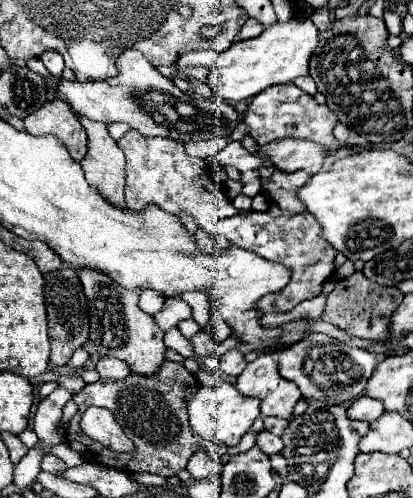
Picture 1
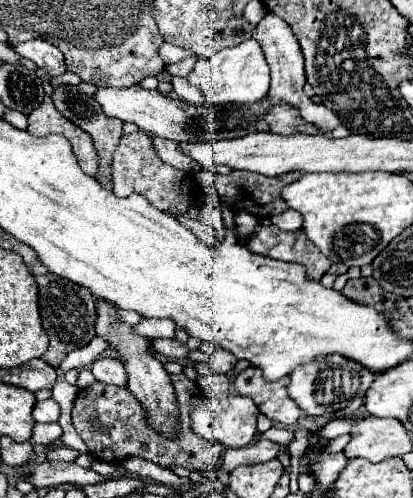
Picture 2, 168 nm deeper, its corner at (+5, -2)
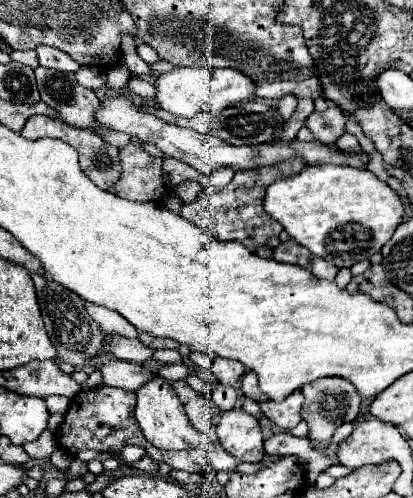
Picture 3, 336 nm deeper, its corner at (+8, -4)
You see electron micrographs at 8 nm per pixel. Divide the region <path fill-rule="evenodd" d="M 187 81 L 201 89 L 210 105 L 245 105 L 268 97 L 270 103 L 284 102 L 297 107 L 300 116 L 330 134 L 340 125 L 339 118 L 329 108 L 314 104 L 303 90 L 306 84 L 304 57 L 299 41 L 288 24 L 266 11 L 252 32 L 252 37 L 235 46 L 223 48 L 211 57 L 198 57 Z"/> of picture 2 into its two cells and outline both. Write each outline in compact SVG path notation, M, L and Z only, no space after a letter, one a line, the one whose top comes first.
M266 11L263 19L254 27L252 37L261 44L265 61L267 61L267 65L270 68L270 88L268 93L270 103L284 102L297 107L300 111L300 116L304 120L307 120L310 124L315 124L316 128L321 128L328 134L337 128L340 125L340 121L335 112L327 107L314 104L303 90L306 84L304 57L299 41L297 41L288 24L272 11Z
M253 37L235 46L223 48L211 57L198 57L187 81L201 89L210 105L245 105L268 97L270 68L265 61L261 44Z

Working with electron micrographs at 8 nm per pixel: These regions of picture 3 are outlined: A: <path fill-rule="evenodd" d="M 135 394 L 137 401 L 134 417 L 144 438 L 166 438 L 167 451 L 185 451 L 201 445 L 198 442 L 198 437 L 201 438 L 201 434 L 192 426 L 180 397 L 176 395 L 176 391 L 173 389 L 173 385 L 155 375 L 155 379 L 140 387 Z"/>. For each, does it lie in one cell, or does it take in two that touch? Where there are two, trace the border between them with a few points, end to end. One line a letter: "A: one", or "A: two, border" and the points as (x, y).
A: one

